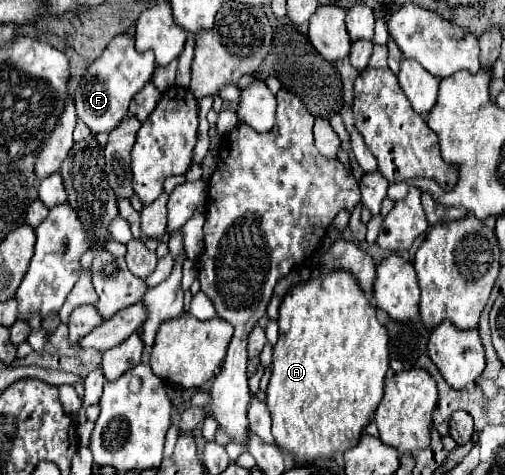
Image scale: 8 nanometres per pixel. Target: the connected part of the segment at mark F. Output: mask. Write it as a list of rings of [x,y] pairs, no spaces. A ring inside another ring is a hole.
[[[129,34],[115,36],[103,54],[91,62],[81,78],[75,94],[73,104],[77,108],[77,116],[91,128],[93,134],[97,132],[111,132],[121,124],[127,116],[131,98],[151,80],[155,70],[155,56],[153,52],[137,52],[133,38]]]

